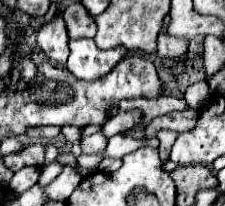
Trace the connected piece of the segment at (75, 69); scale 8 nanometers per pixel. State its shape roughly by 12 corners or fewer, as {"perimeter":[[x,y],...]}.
{"perimeter":[[92,38],[70,40],[66,66],[78,80],[94,82],[128,50],[100,50]]}

